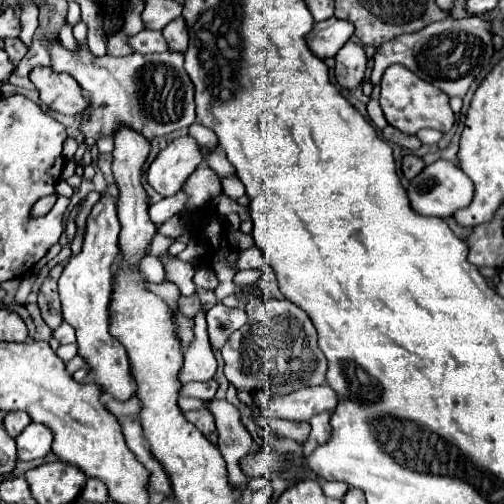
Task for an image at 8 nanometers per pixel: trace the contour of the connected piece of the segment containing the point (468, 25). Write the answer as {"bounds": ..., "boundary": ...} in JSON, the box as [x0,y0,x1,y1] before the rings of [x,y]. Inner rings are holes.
{"bounds":[371,17,493,97],"boundary":[[[447,17],[443,21],[427,25],[417,33],[407,33],[395,37],[393,41],[387,41],[385,45],[379,45],[373,55],[371,83],[379,85],[383,71],[393,63],[401,63],[413,73],[417,73],[421,79],[427,79],[431,85],[437,85],[437,89],[441,89],[449,97],[465,97],[471,83],[483,73],[483,69],[487,69],[491,57],[493,33],[491,25],[483,17]]]}

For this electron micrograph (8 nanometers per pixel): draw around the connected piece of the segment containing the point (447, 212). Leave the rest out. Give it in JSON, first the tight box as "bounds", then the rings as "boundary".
{"bounds":[407,159,473,219],"boundary":[[[439,159],[435,163],[427,165],[415,179],[411,179],[411,183],[407,187],[407,197],[409,197],[411,209],[415,213],[447,219],[447,217],[453,215],[453,211],[457,211],[457,209],[471,203],[471,199],[473,199],[473,183],[461,169],[457,169],[457,165]]]}

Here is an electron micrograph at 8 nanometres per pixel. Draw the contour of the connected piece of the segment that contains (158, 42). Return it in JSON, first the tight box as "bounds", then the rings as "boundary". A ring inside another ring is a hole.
{"bounds":[129,29,169,53],"boundary":[[[143,29],[141,33],[129,37],[129,43],[137,53],[165,53],[165,51],[169,51],[167,41],[161,31]]]}

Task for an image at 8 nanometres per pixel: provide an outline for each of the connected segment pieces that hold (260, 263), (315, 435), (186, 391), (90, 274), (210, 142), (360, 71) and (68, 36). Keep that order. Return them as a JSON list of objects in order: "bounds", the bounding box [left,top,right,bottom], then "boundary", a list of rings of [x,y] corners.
[{"bounds":[239,245,267,269],"boundary":[[[257,245],[241,251],[239,257],[239,269],[257,269],[257,267],[265,267],[267,261],[265,257],[261,257],[261,251],[257,249]]]},{"bounds":[303,413,331,455],"boundary":[[[319,413],[319,415],[311,417],[309,423],[311,423],[311,435],[309,435],[307,443],[303,445],[303,453],[305,453],[305,455],[311,455],[311,451],[313,451],[317,445],[329,441],[329,437],[331,437],[329,413]]]},{"bounds":[181,379,217,401],"boundary":[[[211,379],[207,383],[197,383],[197,381],[185,383],[181,391],[183,391],[181,395],[185,395],[185,397],[197,397],[197,399],[203,399],[203,401],[211,401],[217,393],[217,381]]]},{"bounds":[59,193,135,401],"boundary":[[[103,193],[99,203],[95,203],[89,219],[83,249],[77,255],[71,255],[61,277],[59,277],[59,295],[63,305],[63,319],[75,327],[79,355],[85,357],[87,365],[95,375],[95,383],[103,387],[105,393],[111,393],[115,399],[125,401],[135,395],[135,383],[129,371],[129,359],[125,347],[109,335],[109,301],[111,301],[111,265],[119,255],[117,235],[119,235],[119,219],[115,209],[115,197]]]},{"bounds":[189,123,217,147],"boundary":[[[193,123],[193,125],[189,127],[189,135],[191,135],[201,147],[213,147],[213,145],[217,145],[217,135],[215,135],[209,127],[205,127],[205,125],[201,125],[201,123]]]},{"bounds":[335,41,367,89],"boundary":[[[347,41],[335,55],[335,81],[345,89],[355,89],[365,79],[367,57],[361,45]]]},{"bounds":[59,25,79,51],"boundary":[[[63,25],[61,33],[59,33],[59,39],[61,39],[61,45],[63,45],[67,51],[79,51],[79,43],[75,41],[69,25]]]}]

